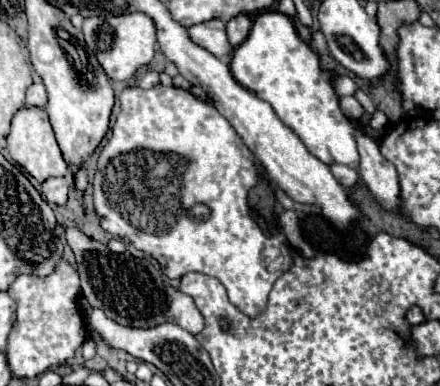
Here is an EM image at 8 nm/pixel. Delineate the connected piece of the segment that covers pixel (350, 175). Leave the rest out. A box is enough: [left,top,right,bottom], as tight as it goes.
[332,164,358,190]

